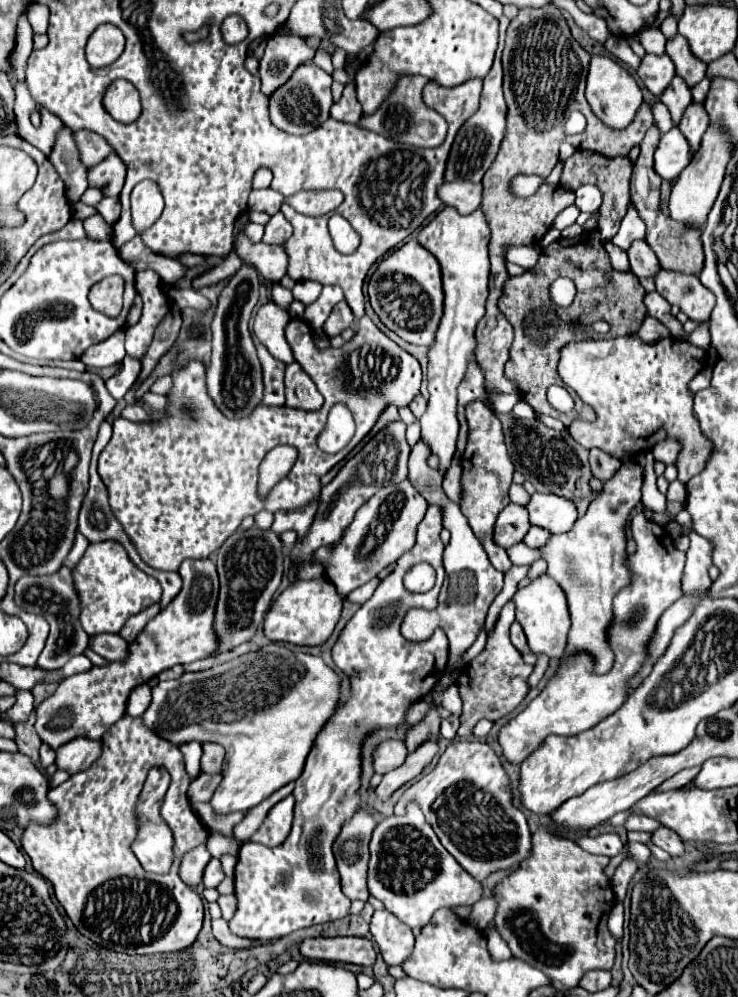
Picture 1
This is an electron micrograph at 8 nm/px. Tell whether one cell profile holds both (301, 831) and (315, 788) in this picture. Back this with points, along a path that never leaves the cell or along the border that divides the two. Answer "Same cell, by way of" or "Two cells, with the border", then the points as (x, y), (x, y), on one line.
Same cell, by way of (313, 812)

